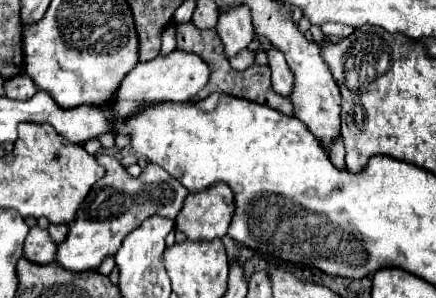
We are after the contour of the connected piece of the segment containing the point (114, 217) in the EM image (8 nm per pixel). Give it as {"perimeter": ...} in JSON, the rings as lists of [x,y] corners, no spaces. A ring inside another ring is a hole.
{"perimeter":[[[99,154],[97,162],[105,168],[105,176],[97,180],[97,184],[87,194],[83,206],[77,212],[75,222],[69,226],[69,236],[57,248],[57,264],[65,266],[73,272],[95,270],[107,256],[113,256],[119,250],[123,238],[139,228],[139,224],[151,216],[167,216],[175,220],[179,210],[183,208],[183,200],[189,194],[179,180],[175,180],[169,172],[159,168],[157,164],[147,164],[141,176],[133,178],[121,166],[121,162],[113,156]]]}

